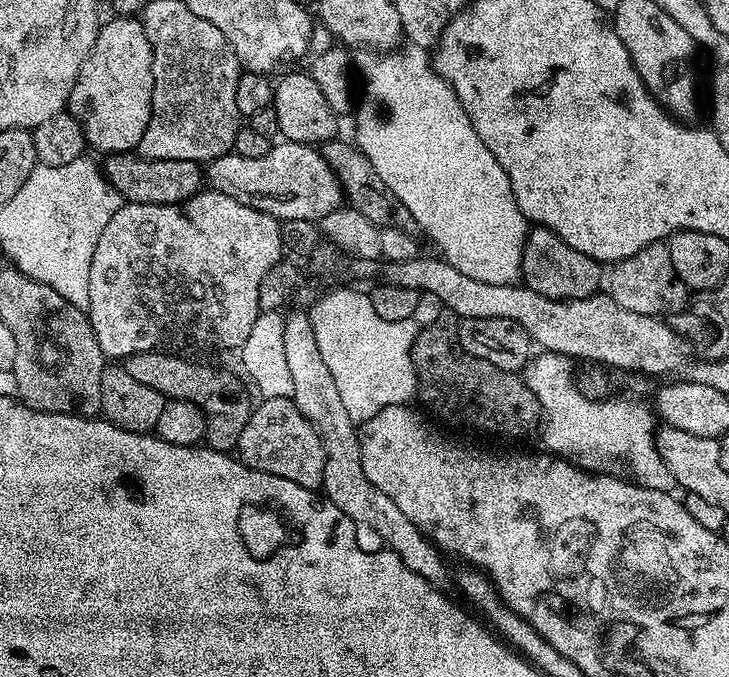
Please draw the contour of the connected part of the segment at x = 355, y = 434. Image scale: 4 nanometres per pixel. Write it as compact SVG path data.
M288 312L285 319L285 350L287 365L290 366L294 380L294 390L290 397L302 410L305 418L312 423L314 430L322 438L322 446L326 450L326 470L324 471L323 495L342 514L352 519L352 523L361 529L369 528L380 540L385 540L387 551L398 554L414 574L426 578L426 582L437 586L449 583L450 572L444 565L445 557L439 548L366 478L366 470L362 470L362 450L360 449L360 433L357 424L352 421L342 397L338 394L338 386L334 378L330 378L330 366L322 362L322 350L318 350L318 342L314 338L314 326L311 315L304 312Z

